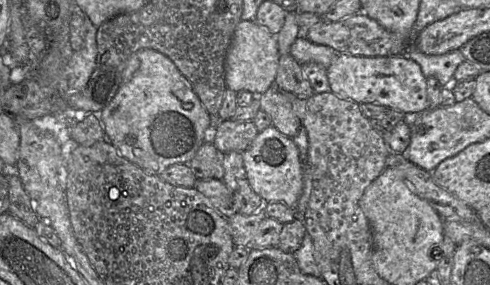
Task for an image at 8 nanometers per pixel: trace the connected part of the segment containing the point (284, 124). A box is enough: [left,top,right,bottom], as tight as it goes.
[255,86,301,138]

